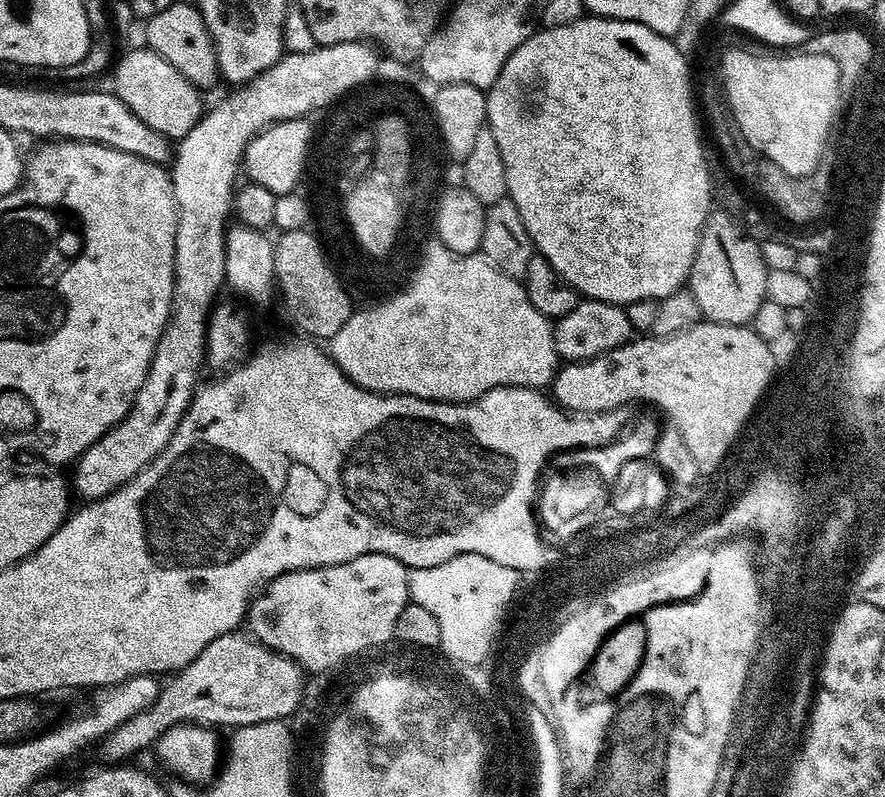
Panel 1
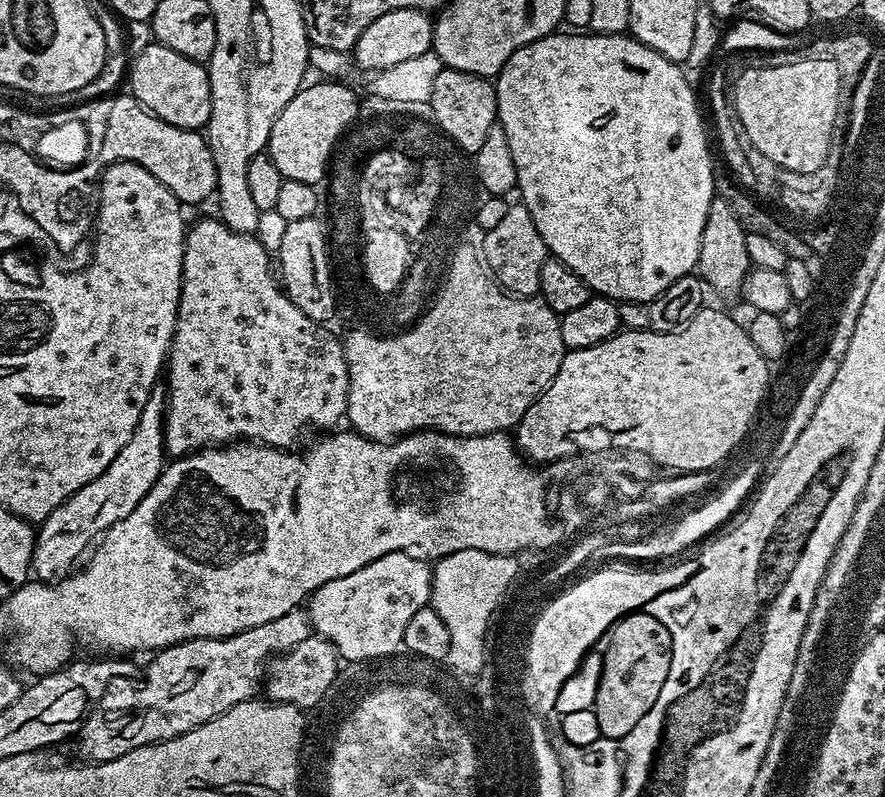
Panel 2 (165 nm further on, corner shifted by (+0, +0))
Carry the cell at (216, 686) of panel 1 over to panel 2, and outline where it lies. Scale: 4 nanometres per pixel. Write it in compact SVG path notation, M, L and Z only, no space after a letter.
M313 634L290 651L273 656L268 661L266 675L262 681L262 692L269 701L277 704L292 704L301 710L312 710L321 704L341 669L342 657L336 647L323 636Z

